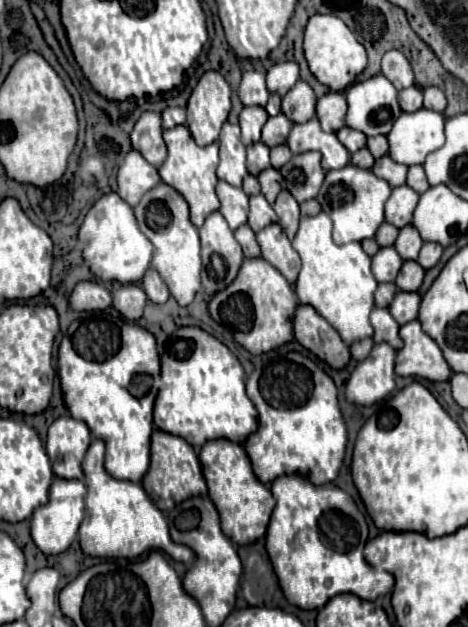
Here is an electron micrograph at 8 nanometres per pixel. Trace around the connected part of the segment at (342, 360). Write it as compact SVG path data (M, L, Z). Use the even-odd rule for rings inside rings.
M298 304L294 312L294 338L320 360L328 362L332 368L344 368L350 360L350 348L342 342L340 334L308 304Z

